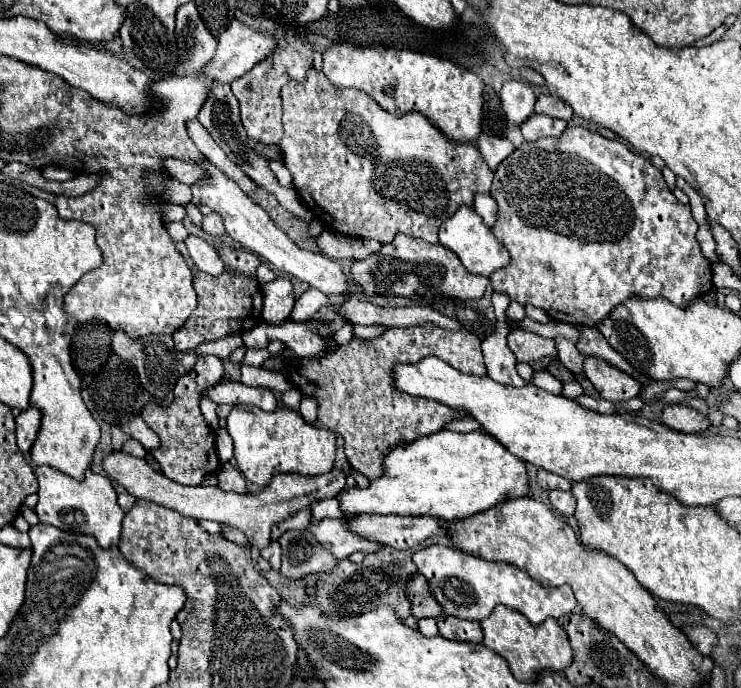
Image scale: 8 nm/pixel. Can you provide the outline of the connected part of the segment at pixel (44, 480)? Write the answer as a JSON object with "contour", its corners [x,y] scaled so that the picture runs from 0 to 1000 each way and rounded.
{"contour":[[[49,679],[46,682],[54,711],[51,711],[51,734],[49,746],[57,760],[67,760],[84,772],[97,772],[97,775],[113,775],[121,778],[138,792],[138,798],[148,798],[151,792],[162,789],[165,781],[165,754],[167,743],[162,740],[157,728],[157,714],[148,702],[146,693],[124,688],[121,682],[116,685],[113,699],[103,699],[70,679]]]}

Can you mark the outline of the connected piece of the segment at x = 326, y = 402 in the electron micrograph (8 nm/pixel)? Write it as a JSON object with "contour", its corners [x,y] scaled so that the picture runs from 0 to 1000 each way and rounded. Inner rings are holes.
{"contour":[[[570,469],[551,478],[529,475],[516,490],[499,496],[478,490],[470,501],[462,501],[429,522],[389,525],[386,545],[399,565],[413,574],[426,574],[432,589],[429,612],[445,626],[453,626],[464,635],[467,664],[475,682],[494,690],[497,696],[510,696],[516,690],[516,670],[524,661],[526,647],[540,641],[556,644],[564,635],[594,626],[605,612],[626,606],[623,600],[615,600],[602,589],[556,577],[532,565],[532,528],[564,528],[575,516],[588,516],[626,542],[656,542],[648,496],[640,484],[629,478],[599,481],[586,469]],[[408,551],[416,554],[416,560],[405,560]],[[418,560],[424,560],[424,565],[416,565]]]}

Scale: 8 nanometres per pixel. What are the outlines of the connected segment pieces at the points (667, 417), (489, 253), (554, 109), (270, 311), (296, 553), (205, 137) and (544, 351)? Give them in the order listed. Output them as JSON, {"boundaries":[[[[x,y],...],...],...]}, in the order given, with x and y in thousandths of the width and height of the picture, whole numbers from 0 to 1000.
{"boundaries":[[[[923,589],[899,592],[893,600],[893,612],[918,629],[950,629],[961,618],[953,603]]],[[[629,298],[618,304],[605,321],[599,321],[599,327],[594,327],[594,353],[607,365],[613,365],[623,379],[623,385],[640,400],[661,403],[669,391],[677,391],[688,382],[688,371],[683,359],[667,344],[667,339],[661,339],[661,333],[653,327],[645,310]]],[[[729,138],[723,147],[723,156],[721,156],[721,164],[731,164],[731,167],[740,167],[748,173],[758,173],[764,179],[775,170],[772,156],[748,138]]],[[[375,403],[354,417],[356,446],[354,446],[354,467],[364,472],[381,472],[381,467],[391,464],[397,446],[397,426],[394,411],[386,403]]],[[[416,769],[386,772],[375,783],[381,795],[381,824],[378,830],[391,842],[405,842],[416,833],[445,830],[456,821],[456,813],[432,792]]],[[[254,173],[254,176],[251,176],[251,190],[254,190],[256,202],[262,205],[262,211],[265,211],[305,257],[310,257],[329,281],[345,275],[345,266],[343,266],[340,260],[335,260],[335,254],[332,254],[318,237],[313,237],[313,234],[308,231],[308,225],[291,211],[291,205],[283,199],[281,188],[275,188],[267,173]]],[[[688,478],[686,504],[691,507],[699,525],[710,525],[710,528],[737,516],[753,516],[748,493],[734,493],[729,487],[710,484],[704,478]]]]}

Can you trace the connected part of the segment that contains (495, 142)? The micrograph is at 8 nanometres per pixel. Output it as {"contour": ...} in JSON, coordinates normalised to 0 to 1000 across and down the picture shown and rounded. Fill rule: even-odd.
{"contour":[[[648,196],[645,214],[664,249],[694,219],[694,211],[683,199],[667,199],[667,196]]]}

